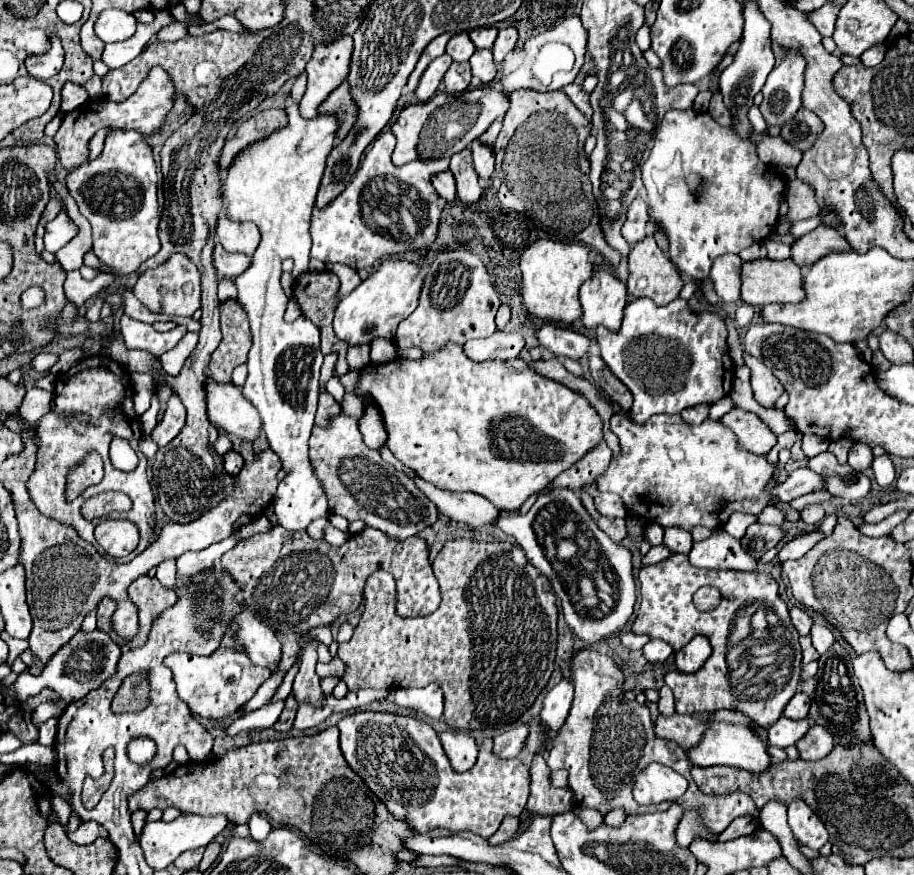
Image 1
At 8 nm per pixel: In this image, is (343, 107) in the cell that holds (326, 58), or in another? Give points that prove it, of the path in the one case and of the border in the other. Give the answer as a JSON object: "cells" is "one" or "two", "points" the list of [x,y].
{"cells":"two","points":[[317,115],[318,106],[320,106],[320,104],[323,101],[325,101],[325,99],[336,88],[338,88],[338,86],[341,86],[346,81]]}

